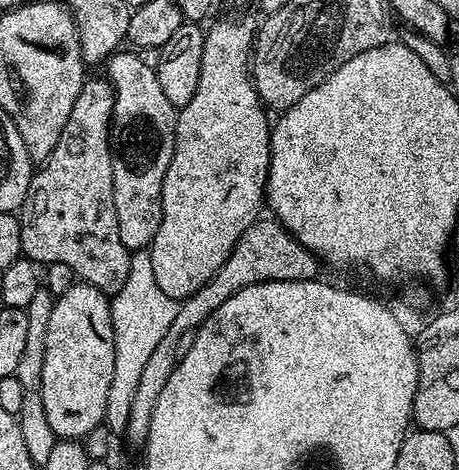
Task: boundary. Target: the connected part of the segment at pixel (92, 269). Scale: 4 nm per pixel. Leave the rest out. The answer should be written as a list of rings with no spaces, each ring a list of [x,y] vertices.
[[[102,77],[87,78],[80,89],[80,97],[76,97],[76,105],[72,105],[68,125],[64,125],[64,133],[60,133],[60,141],[56,141],[56,149],[52,149],[50,158],[31,174],[30,188],[20,208],[22,255],[39,265],[54,262],[68,265],[81,282],[100,289],[108,297],[124,289],[132,254],[124,241],[120,241],[120,229],[116,225],[116,205],[112,201],[114,152],[110,146],[110,122],[113,108],[114,88],[109,82]]]

